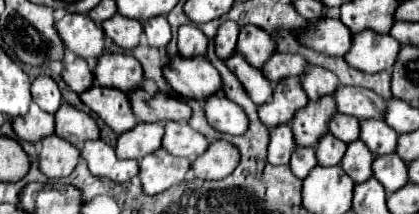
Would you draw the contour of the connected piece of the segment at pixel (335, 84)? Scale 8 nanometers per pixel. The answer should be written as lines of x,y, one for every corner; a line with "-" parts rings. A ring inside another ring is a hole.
309,66
309,70
305,72
305,78
301,78
301,84
309,94
309,100
315,102
321,96
333,96
335,90
339,88
339,78
325,68

